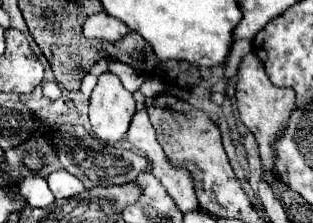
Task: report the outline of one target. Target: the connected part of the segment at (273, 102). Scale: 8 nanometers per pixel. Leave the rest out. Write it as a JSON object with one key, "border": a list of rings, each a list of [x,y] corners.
{"border":[[[249,52],[247,56],[243,56],[239,70],[237,70],[235,98],[237,98],[237,110],[239,110],[241,122],[257,138],[259,152],[261,152],[261,164],[273,170],[273,140],[275,140],[275,134],[285,126],[285,120],[289,118],[289,112],[293,110],[295,92],[289,88],[277,88],[275,84],[271,84],[259,56],[255,52]]]}

